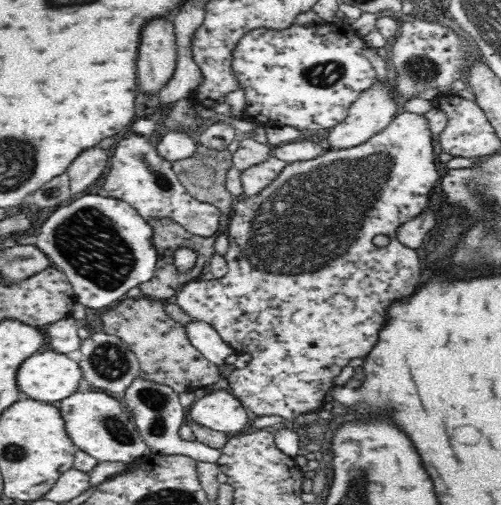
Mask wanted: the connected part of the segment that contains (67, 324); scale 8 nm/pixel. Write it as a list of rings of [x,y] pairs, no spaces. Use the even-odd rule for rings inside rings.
[[[72,316],[54,322],[50,326],[46,326],[46,330],[42,331],[47,339],[46,348],[60,354],[68,354],[68,352],[74,352],[74,350],[81,347],[82,340],[78,337],[76,319]]]

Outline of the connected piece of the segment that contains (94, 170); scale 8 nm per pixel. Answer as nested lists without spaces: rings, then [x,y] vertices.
[[[98,146],[80,154],[68,168],[71,192],[84,192],[88,186],[92,186],[106,171],[107,162],[108,154]]]

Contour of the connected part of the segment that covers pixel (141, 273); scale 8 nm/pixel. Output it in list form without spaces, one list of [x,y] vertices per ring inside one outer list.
[[[86,194],[77,198],[68,206],[60,206],[47,218],[38,235],[19,234],[14,238],[16,245],[32,244],[48,255],[52,266],[65,274],[77,297],[77,302],[85,308],[106,308],[122,300],[122,296],[144,282],[152,279],[156,271],[159,254],[153,245],[153,230],[147,219],[140,217],[138,212],[128,203],[116,198],[100,194]]]

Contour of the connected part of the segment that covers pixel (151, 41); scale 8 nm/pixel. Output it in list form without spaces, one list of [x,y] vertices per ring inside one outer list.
[[[156,20],[146,24],[138,50],[138,86],[144,94],[156,94],[168,84],[174,76],[176,56],[173,23]]]

